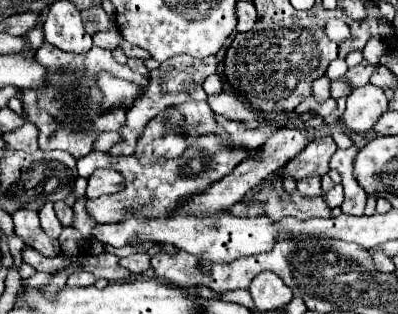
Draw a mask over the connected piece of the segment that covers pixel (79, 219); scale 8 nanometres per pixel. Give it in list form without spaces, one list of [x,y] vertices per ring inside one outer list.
[[[83,196],[81,199],[77,199],[73,205],[74,216],[72,227],[79,231],[84,237],[87,237],[96,222],[85,213],[85,205],[83,205],[85,199],[87,199],[87,197]]]

